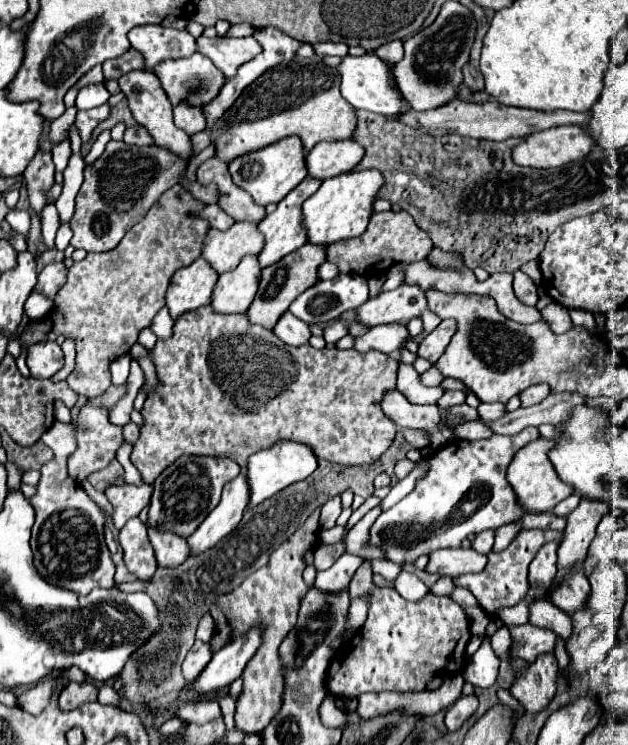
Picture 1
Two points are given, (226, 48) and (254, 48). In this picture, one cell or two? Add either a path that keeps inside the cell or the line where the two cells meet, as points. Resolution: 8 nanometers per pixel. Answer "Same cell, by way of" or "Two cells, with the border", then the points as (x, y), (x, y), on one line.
Same cell, by way of (240, 45)

